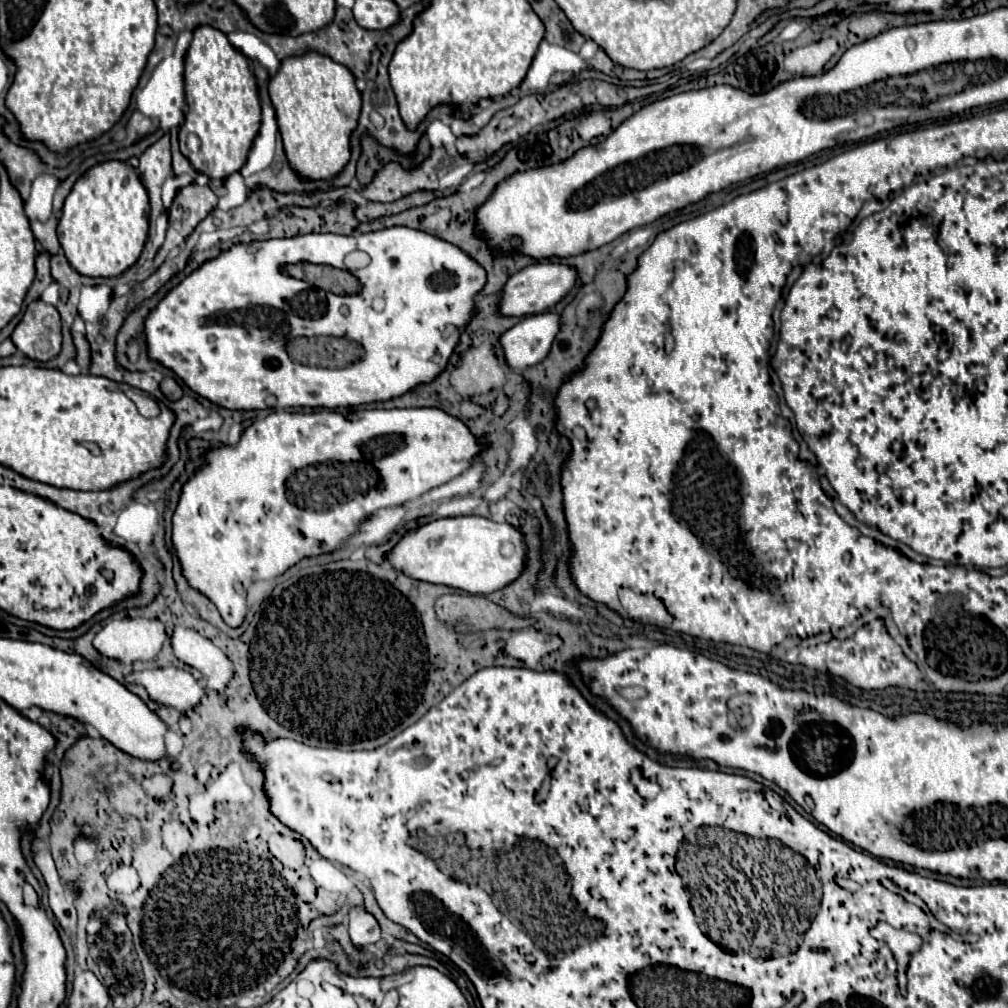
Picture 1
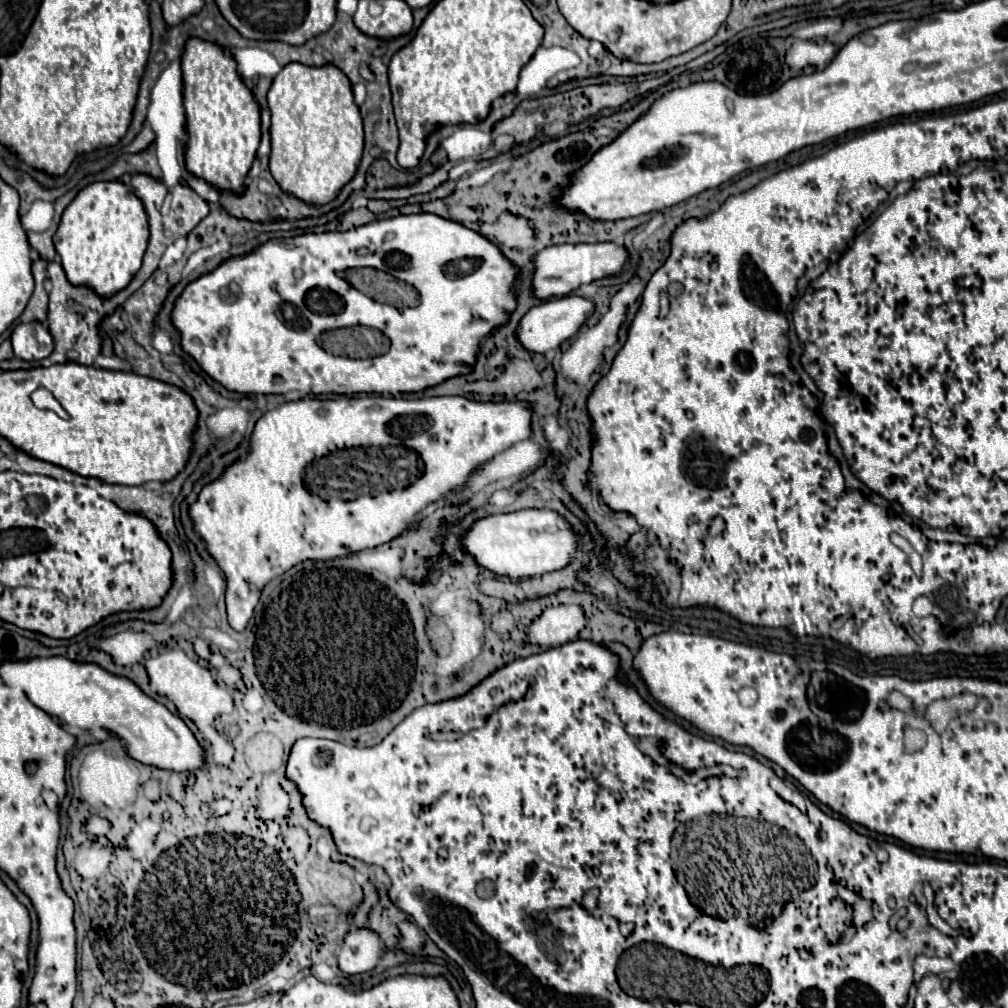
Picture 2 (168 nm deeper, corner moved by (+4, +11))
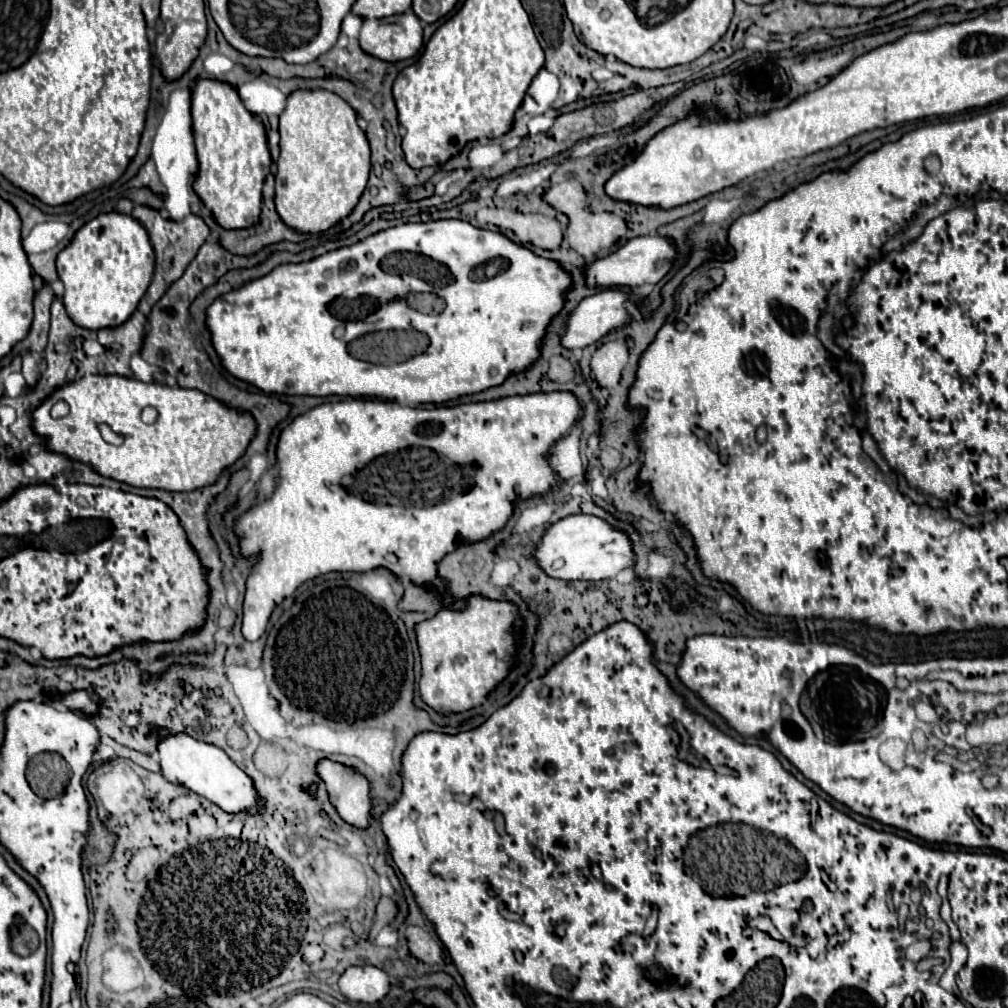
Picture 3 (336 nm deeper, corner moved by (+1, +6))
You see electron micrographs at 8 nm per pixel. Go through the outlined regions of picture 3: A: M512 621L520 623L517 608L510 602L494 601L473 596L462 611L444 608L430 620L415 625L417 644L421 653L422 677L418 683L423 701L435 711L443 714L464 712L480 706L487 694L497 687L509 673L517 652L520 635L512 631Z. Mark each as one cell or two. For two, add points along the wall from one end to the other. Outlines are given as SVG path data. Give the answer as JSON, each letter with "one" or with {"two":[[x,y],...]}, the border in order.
{"A":"one"}

